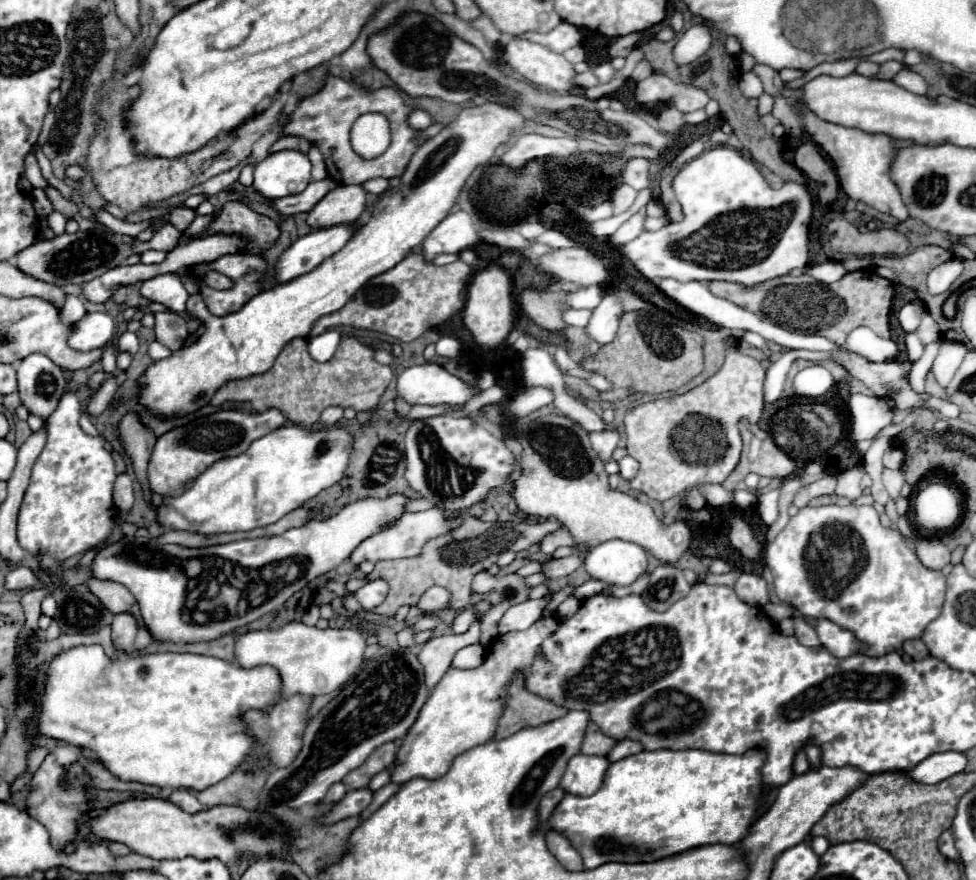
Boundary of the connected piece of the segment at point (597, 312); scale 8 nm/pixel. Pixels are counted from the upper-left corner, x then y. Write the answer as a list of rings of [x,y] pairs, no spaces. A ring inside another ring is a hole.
[[[604,295],[600,305],[592,311],[588,325],[584,327],[584,333],[592,341],[598,341],[602,345],[612,343],[616,337],[616,329],[622,313],[624,313],[622,303],[614,295]]]

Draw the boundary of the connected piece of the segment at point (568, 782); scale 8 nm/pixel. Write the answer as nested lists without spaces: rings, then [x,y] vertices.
[[[576,755],[570,759],[562,777],[562,789],[574,795],[592,795],[600,789],[610,761],[596,755]]]

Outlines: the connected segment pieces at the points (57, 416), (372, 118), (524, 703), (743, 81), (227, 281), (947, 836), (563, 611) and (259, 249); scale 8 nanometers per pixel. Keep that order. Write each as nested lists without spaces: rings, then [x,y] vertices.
[[[66,391],[60,409],[46,421],[46,445],[38,455],[30,485],[18,513],[18,543],[28,553],[50,551],[58,561],[86,553],[102,545],[116,525],[112,485],[116,479],[114,459],[104,449],[104,437],[86,435],[80,425],[80,401],[76,391]]]
[[[368,113],[362,115],[350,132],[351,145],[353,150],[364,157],[374,159],[384,153],[384,149],[390,143],[390,127],[384,115]]]
[[[516,673],[516,677],[510,683],[506,711],[498,721],[498,731],[496,731],[494,739],[510,737],[512,733],[516,733],[524,727],[542,725],[546,721],[562,717],[564,713],[566,713],[566,709],[552,705],[552,701],[546,701],[542,697],[536,697],[534,693],[528,693],[526,687],[522,687],[522,677]]]
[[[752,71],[742,73],[742,77],[740,77],[740,91],[742,91],[746,97],[760,97],[760,95],[764,93],[762,81],[760,81]]]
[[[210,271],[204,279],[204,283],[212,289],[230,289],[232,287],[232,279],[230,277],[224,277],[222,273],[216,273],[216,271]]]
[[[944,831],[944,833],[940,835],[940,839],[938,839],[938,849],[940,849],[940,853],[942,853],[944,857],[948,857],[948,859],[952,859],[952,861],[958,861],[958,859],[960,859],[960,855],[958,855],[958,851],[956,851],[956,847],[954,847],[954,839],[952,839],[952,833],[950,833],[950,831]]]
[[[569,596],[566,598],[564,603],[556,609],[556,615],[564,621],[564,619],[568,619],[568,617],[572,617],[576,611],[578,611],[578,607],[580,607],[580,601],[576,599],[574,596]]]
[[[228,201],[224,209],[218,213],[218,217],[210,223],[210,229],[206,233],[240,233],[248,239],[248,249],[246,253],[260,255],[264,253],[270,245],[280,235],[278,223],[272,219],[254,213],[240,201]]]

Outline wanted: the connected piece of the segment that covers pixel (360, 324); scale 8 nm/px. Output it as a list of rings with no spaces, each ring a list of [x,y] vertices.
[[[410,253],[390,271],[370,279],[356,293],[356,297],[350,303],[346,303],[342,309],[318,319],[318,323],[312,327],[310,337],[324,333],[328,327],[346,325],[346,327],[386,333],[400,341],[414,341],[424,331],[446,323],[462,309],[464,295],[460,297],[460,293],[464,291],[470,273],[472,273],[470,265],[466,265],[460,259],[450,265],[438,267],[426,263],[420,253]]]

